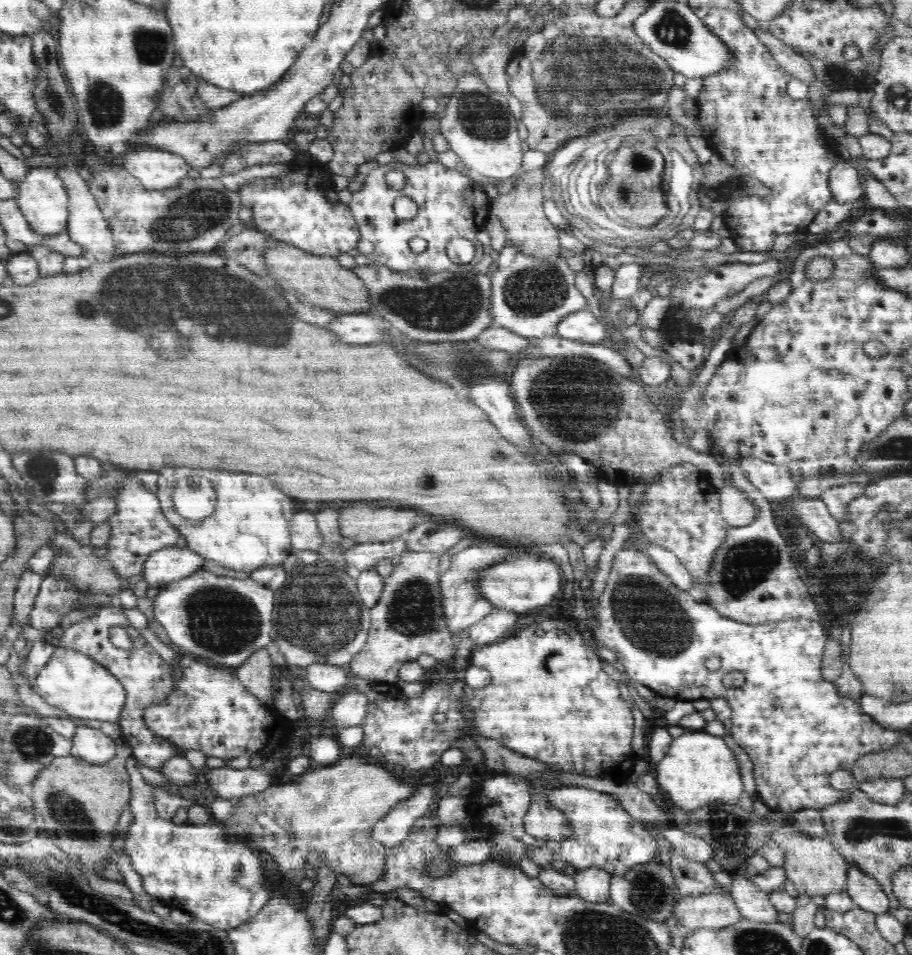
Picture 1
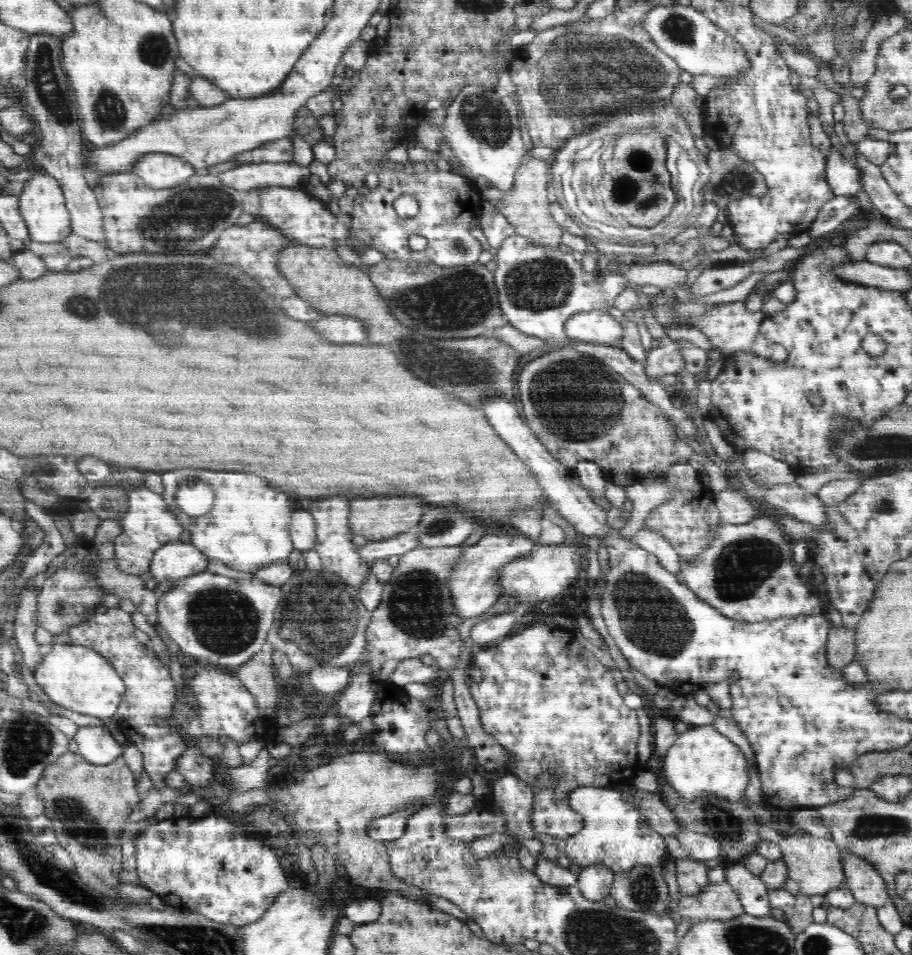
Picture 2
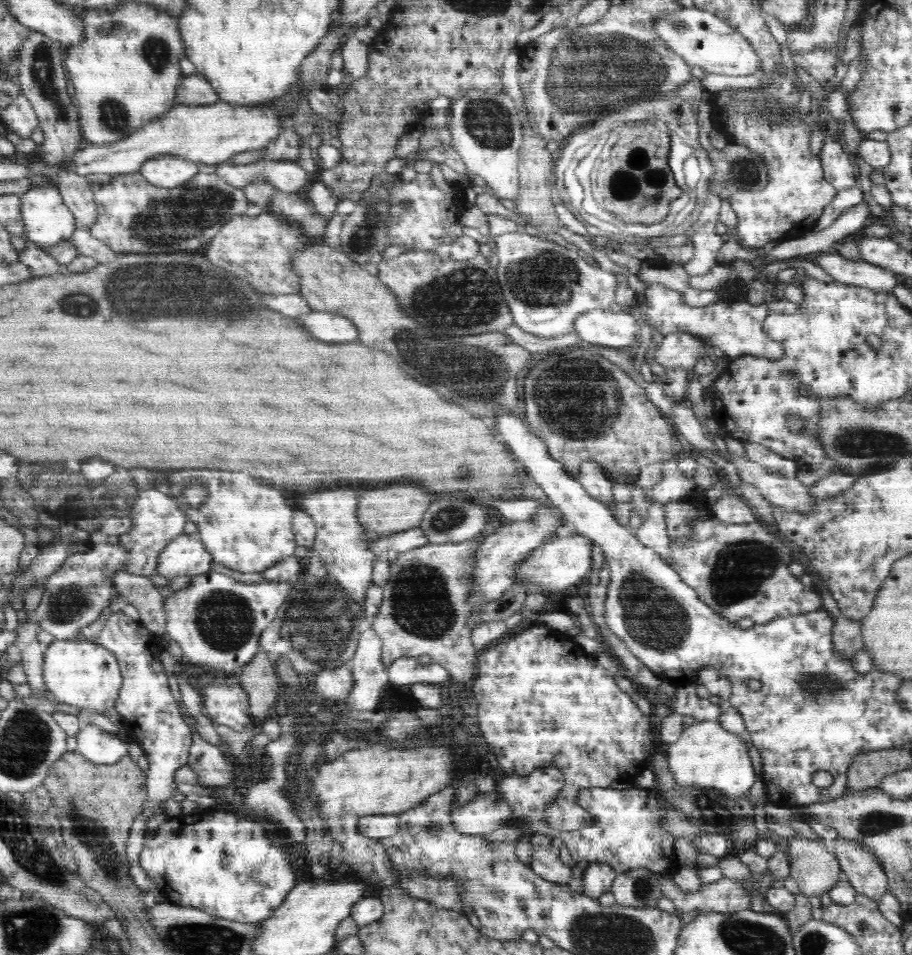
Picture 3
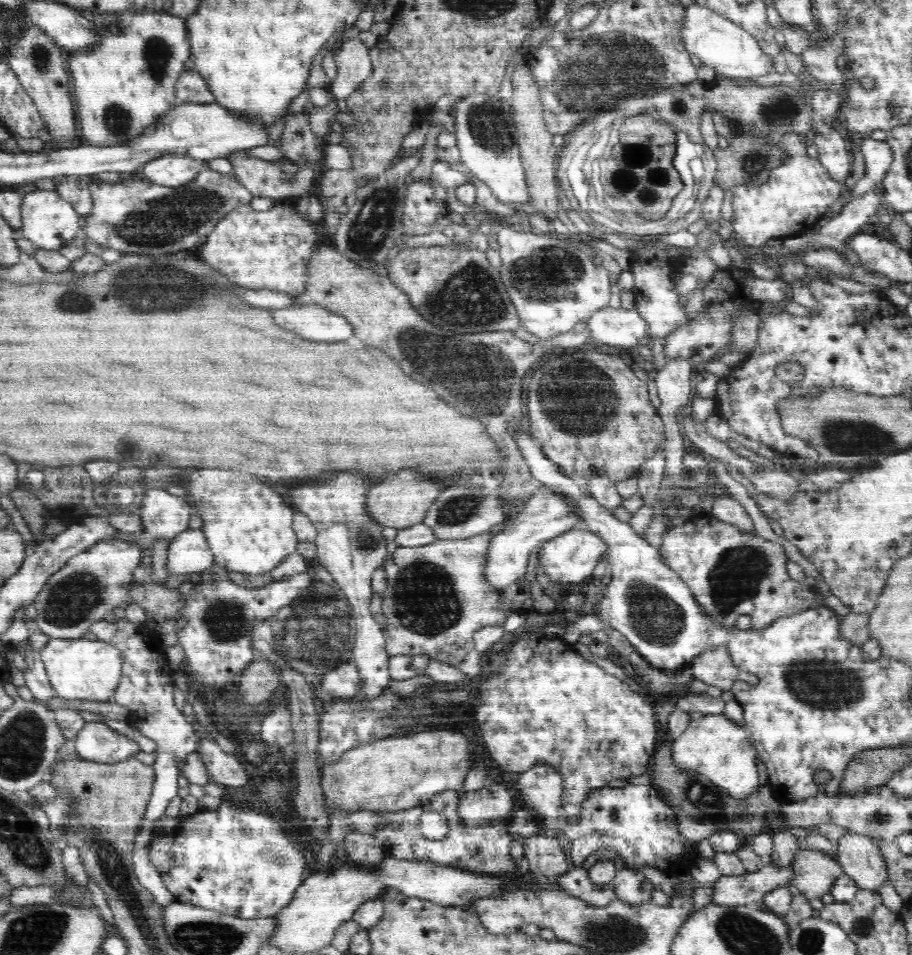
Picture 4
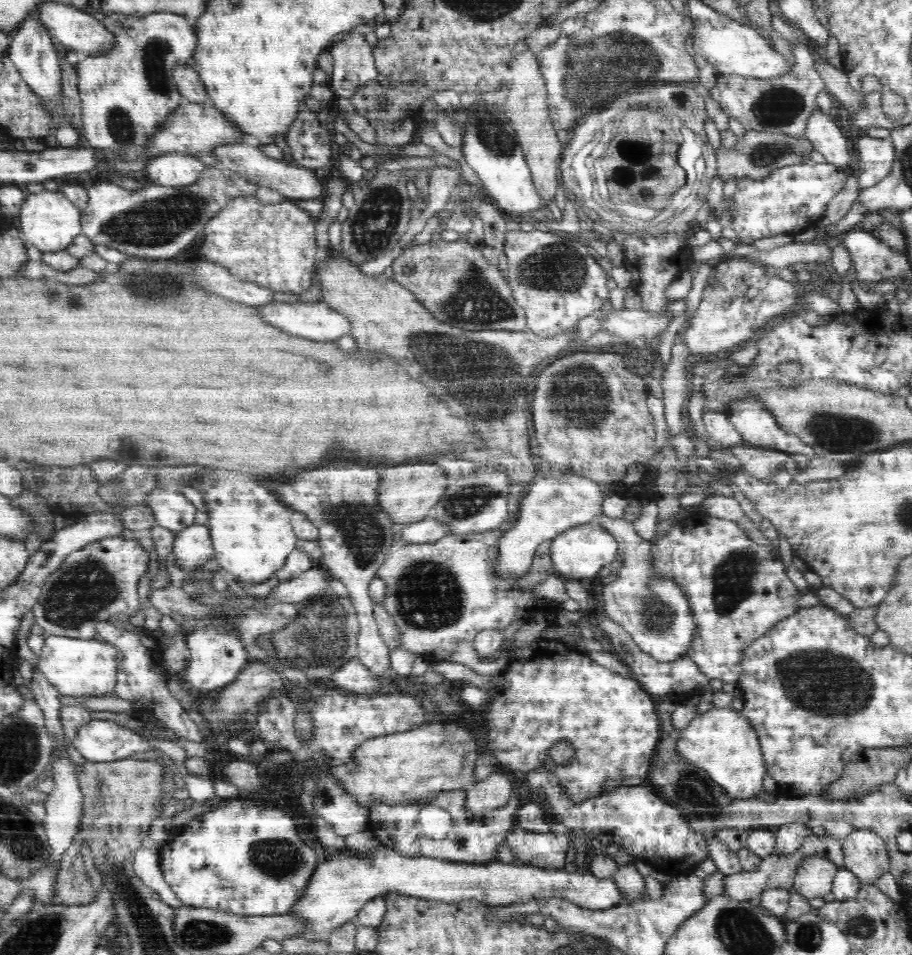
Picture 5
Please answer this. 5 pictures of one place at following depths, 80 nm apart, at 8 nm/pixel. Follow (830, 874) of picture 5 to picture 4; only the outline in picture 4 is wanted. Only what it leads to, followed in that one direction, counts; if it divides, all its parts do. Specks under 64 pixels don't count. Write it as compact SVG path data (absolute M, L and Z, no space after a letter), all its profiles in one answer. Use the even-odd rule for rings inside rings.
M800 847L793 856L791 883L808 900L830 893L843 868L836 858L820 851Z

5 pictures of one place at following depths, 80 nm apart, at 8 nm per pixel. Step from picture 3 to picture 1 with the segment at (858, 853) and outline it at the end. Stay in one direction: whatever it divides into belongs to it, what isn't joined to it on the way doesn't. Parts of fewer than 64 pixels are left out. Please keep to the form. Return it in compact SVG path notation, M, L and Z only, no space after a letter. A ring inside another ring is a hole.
M849 864L846 880L846 892L856 907L876 915L889 912L889 899L882 887L855 864Z

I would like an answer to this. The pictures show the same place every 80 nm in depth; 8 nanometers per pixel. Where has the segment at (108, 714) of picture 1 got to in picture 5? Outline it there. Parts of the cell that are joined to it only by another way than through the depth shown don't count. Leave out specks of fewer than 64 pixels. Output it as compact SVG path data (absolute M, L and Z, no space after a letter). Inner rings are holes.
M46 636L39 655L39 670L49 684L64 696L100 697L115 691L119 651L112 645L96 639L78 639L66 636Z

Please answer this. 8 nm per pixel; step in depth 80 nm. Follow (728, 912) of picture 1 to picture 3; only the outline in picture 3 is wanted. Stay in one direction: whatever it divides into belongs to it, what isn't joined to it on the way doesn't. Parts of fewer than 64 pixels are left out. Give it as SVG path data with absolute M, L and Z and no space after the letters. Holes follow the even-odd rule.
M658 875L663 896L674 902L677 912L738 912L749 908L752 897L746 885L737 880L721 878L713 883L704 883L700 891L686 893L663 875Z

